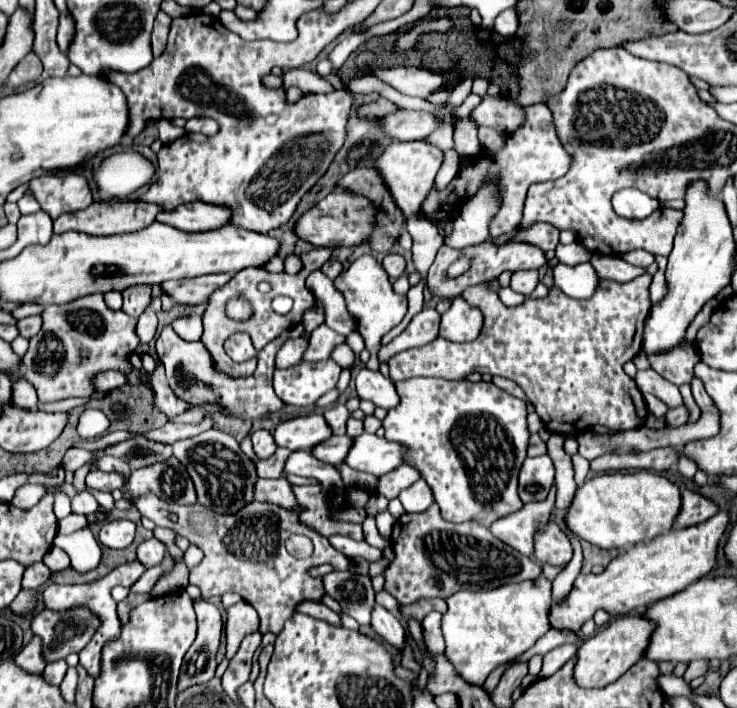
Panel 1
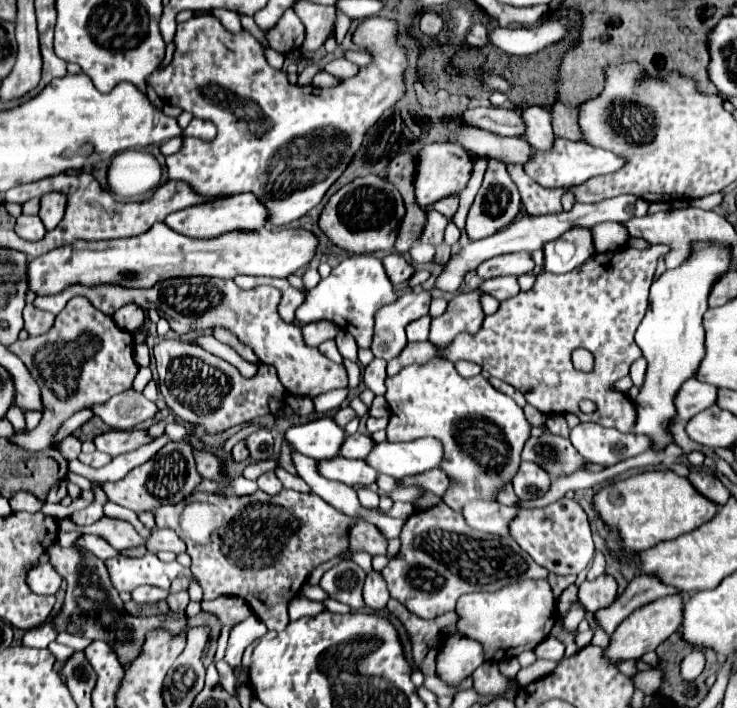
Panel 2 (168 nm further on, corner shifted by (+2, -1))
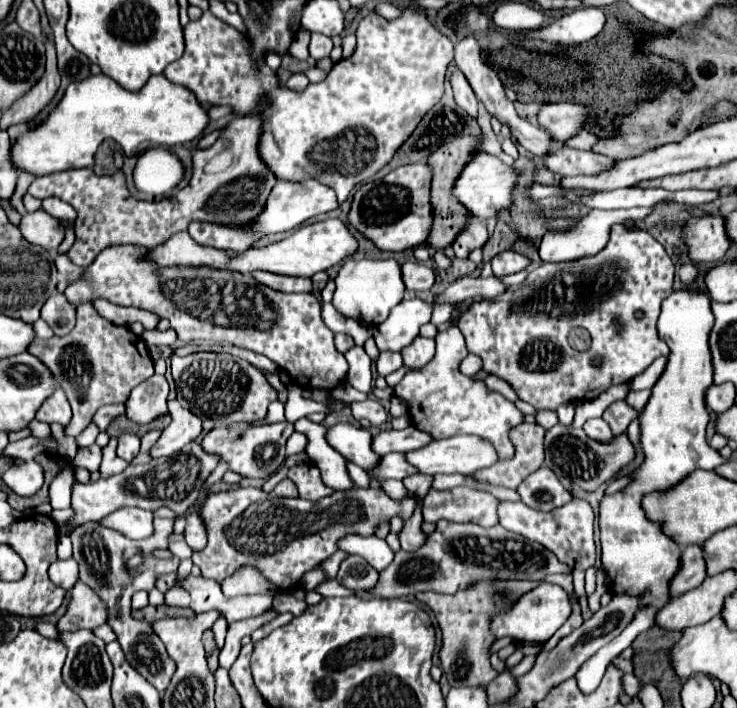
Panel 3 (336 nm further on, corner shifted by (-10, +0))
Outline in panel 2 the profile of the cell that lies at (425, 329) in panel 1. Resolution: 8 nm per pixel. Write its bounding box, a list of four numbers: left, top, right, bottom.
[406,316,432,342]

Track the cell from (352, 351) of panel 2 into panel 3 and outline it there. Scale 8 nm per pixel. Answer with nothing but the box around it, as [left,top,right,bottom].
[344,345,394,400]

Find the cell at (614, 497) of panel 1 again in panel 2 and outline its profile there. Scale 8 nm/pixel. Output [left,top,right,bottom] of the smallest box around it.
[594,472,718,552]

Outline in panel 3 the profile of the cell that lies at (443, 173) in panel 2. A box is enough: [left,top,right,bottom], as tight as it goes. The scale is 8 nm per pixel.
[452,149,516,219]

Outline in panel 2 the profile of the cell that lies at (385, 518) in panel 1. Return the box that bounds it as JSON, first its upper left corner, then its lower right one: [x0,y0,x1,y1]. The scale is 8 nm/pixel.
[357,488,379,508]

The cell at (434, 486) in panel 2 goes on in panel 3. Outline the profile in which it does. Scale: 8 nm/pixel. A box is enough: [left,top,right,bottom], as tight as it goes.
[470,423,544,489]

